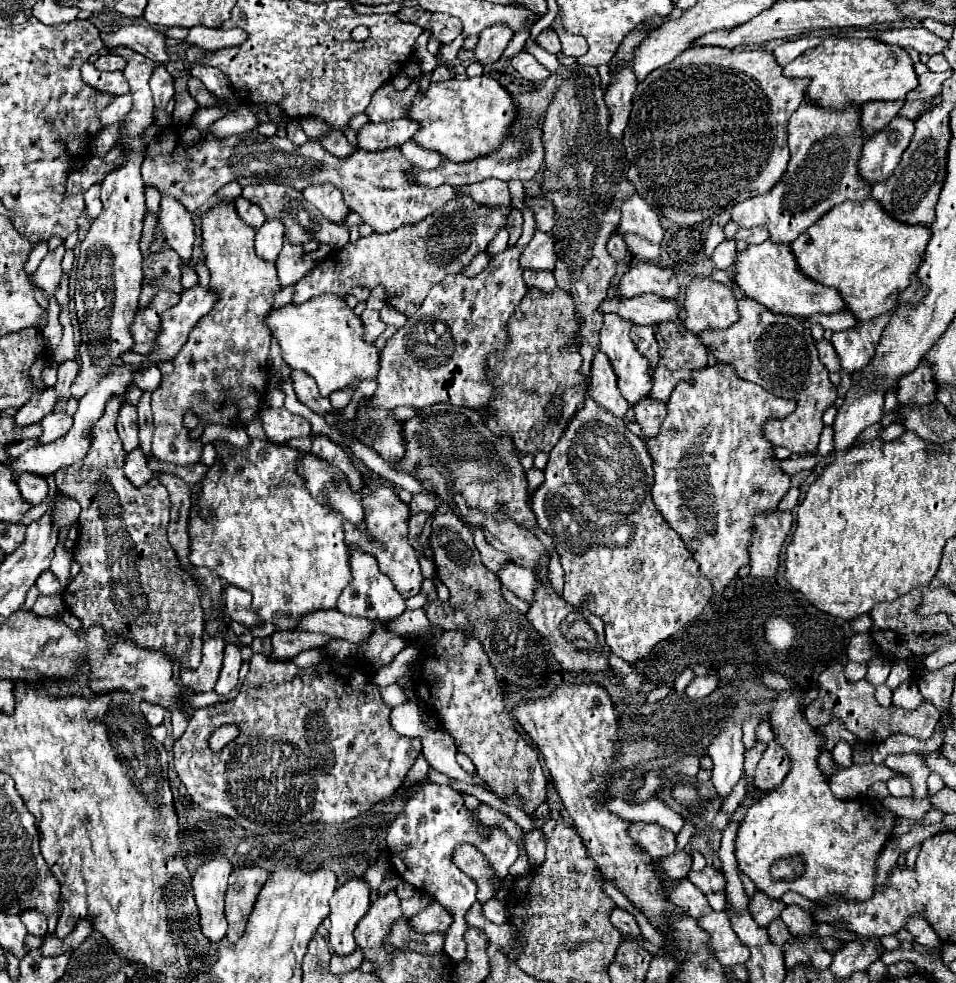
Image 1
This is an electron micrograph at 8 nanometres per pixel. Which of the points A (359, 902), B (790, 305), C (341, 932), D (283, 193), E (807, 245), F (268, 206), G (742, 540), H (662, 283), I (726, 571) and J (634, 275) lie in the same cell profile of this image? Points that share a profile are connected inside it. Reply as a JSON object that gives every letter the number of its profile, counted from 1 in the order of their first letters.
{"A":1,"B":2,"C":1,"D":3,"E":4,"F":3,"G":5,"H":6,"I":5,"J":6}

